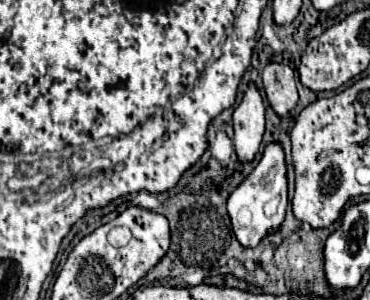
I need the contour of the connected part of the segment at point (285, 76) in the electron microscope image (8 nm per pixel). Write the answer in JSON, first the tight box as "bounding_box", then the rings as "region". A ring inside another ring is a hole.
{"bounding_box":[263,63,299,117],"region":[[[269,63],[263,69],[263,89],[265,89],[271,109],[279,117],[289,115],[289,111],[295,109],[299,101],[297,87],[295,87],[295,75],[289,65]]]}

